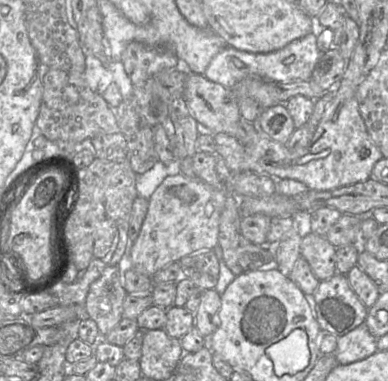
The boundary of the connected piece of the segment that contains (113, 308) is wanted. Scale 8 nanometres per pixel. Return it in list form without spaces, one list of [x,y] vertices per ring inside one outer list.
[[[118,266],[107,267],[90,285],[85,315],[97,324],[100,339],[106,337],[122,320],[127,294],[121,283]]]

